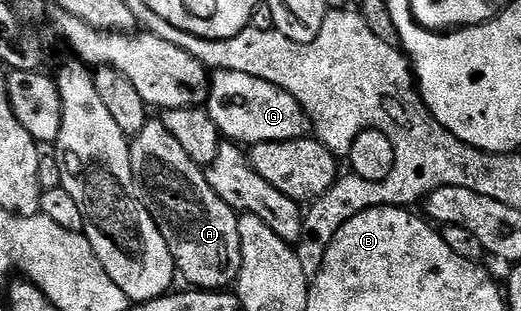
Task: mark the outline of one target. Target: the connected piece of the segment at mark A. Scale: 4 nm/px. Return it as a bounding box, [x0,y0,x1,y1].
[131,121,241,292]

